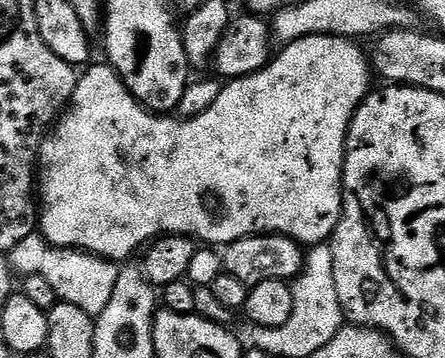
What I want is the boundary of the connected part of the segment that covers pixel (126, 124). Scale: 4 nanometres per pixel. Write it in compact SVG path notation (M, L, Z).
M314 35L306 39L287 42L284 49L275 54L265 69L251 73L249 77L229 80L221 88L218 99L202 115L181 120L176 115L161 115L141 105L133 93L124 86L123 79L107 63L89 64L79 74L76 89L66 112L51 126L50 132L41 140L38 158L38 233L50 245L62 249L87 251L96 257L115 263L123 263L135 249L141 250L148 242L161 235L190 237L212 247L223 247L243 237L262 233L281 233L299 241L301 246L311 247L327 242L336 232L340 213L344 209L344 148L348 142L348 128L356 108L364 102L372 85L374 69L368 66L363 44L350 37Z

